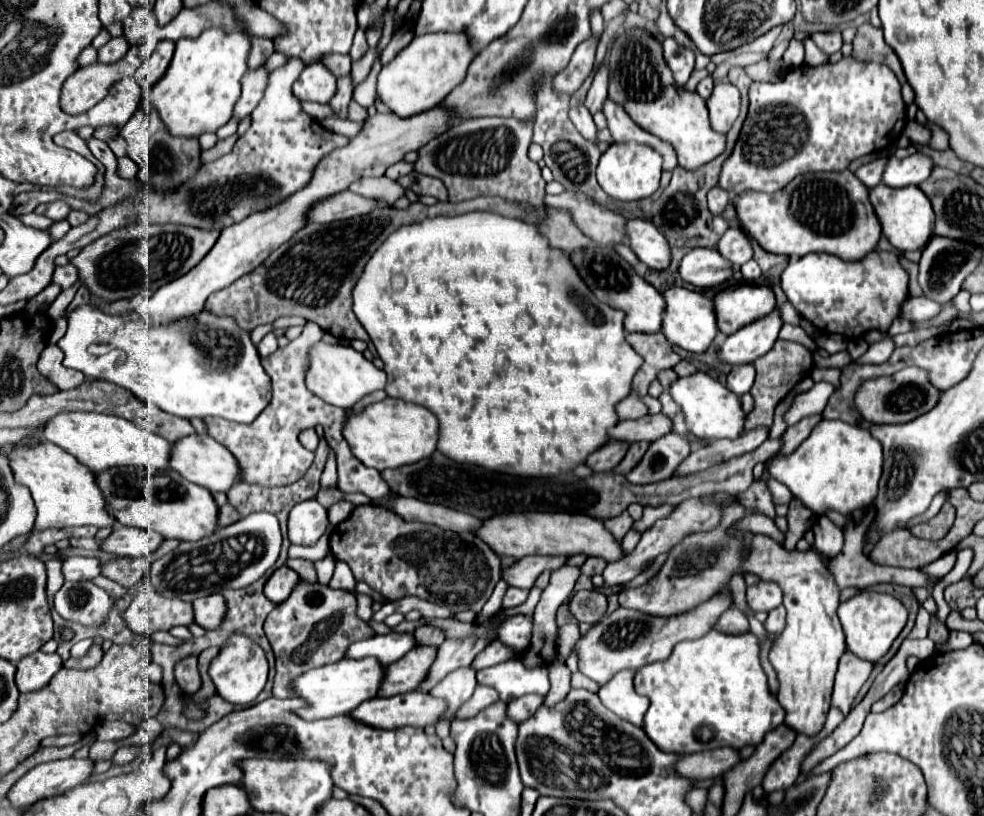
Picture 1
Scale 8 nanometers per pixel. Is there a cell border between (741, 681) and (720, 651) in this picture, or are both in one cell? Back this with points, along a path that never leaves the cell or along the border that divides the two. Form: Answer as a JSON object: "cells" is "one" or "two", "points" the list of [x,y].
{"cells":"one","points":[[727,666]]}

